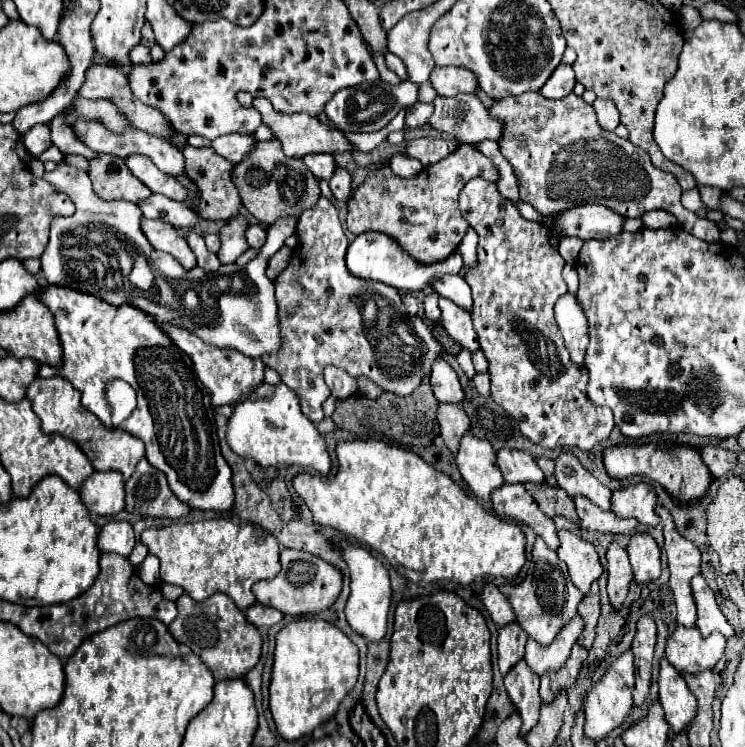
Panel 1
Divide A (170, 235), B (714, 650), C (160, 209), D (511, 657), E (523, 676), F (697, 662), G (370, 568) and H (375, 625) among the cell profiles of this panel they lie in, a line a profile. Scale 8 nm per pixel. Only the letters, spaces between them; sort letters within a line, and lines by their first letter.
A
B F
C
D
E
G H

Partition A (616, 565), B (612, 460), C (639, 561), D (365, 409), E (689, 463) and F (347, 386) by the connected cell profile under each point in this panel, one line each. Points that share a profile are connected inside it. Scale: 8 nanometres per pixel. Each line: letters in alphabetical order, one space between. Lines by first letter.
A
B E
C
D
F

